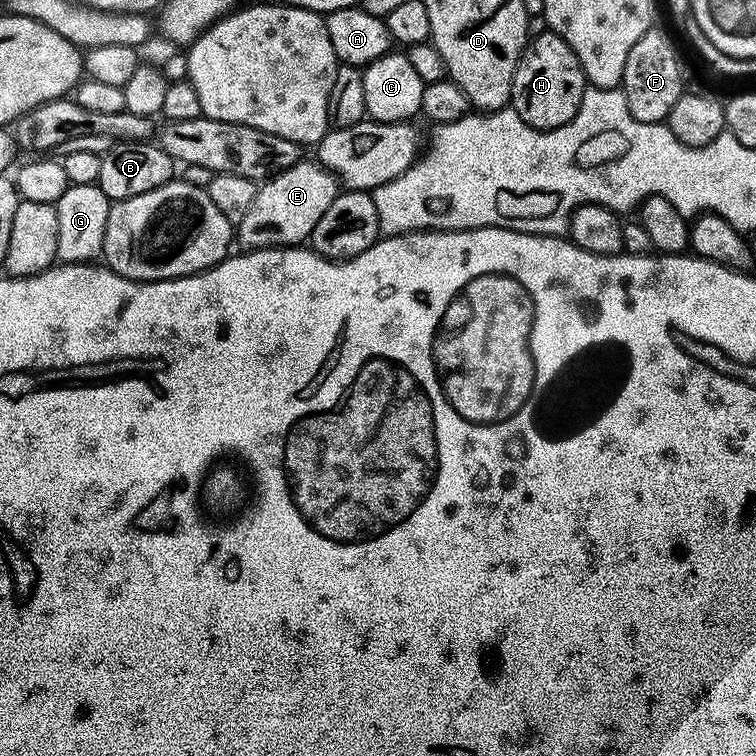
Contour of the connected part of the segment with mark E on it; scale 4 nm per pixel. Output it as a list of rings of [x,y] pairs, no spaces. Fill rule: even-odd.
[[[301,158],[297,164],[290,166],[284,172],[261,183],[254,194],[254,202],[250,202],[250,210],[246,210],[246,218],[235,229],[234,236],[244,250],[254,248],[291,248],[300,246],[311,237],[314,226],[318,226],[318,218],[326,214],[330,202],[334,202],[338,191],[338,181],[323,163],[316,164],[308,158]]]

